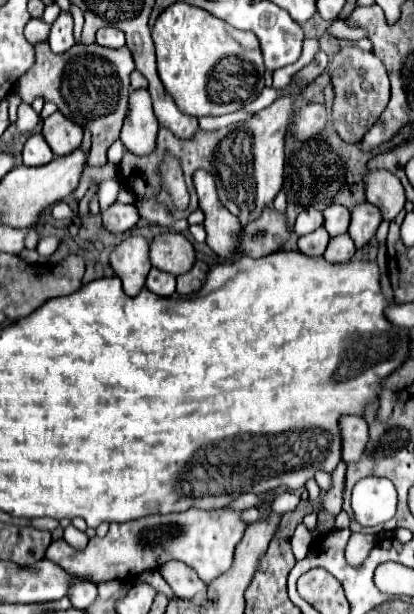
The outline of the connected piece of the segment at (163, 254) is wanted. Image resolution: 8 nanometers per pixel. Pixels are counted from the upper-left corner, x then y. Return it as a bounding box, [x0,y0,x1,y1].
[149,232,195,276]

